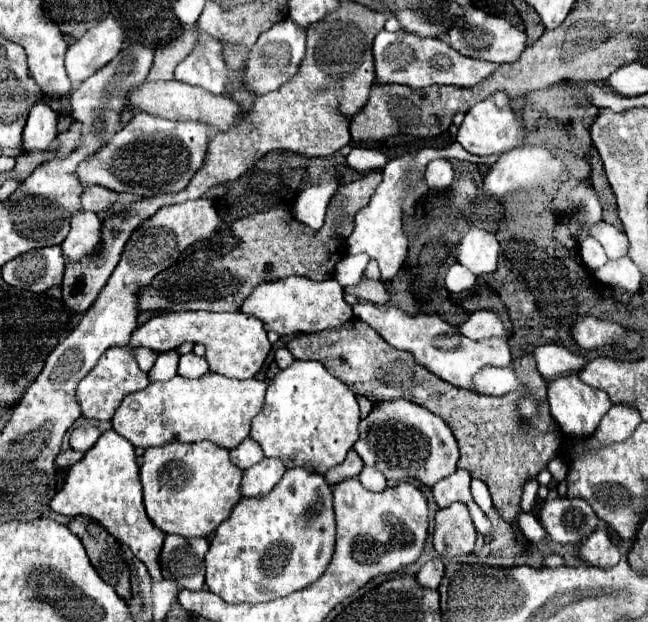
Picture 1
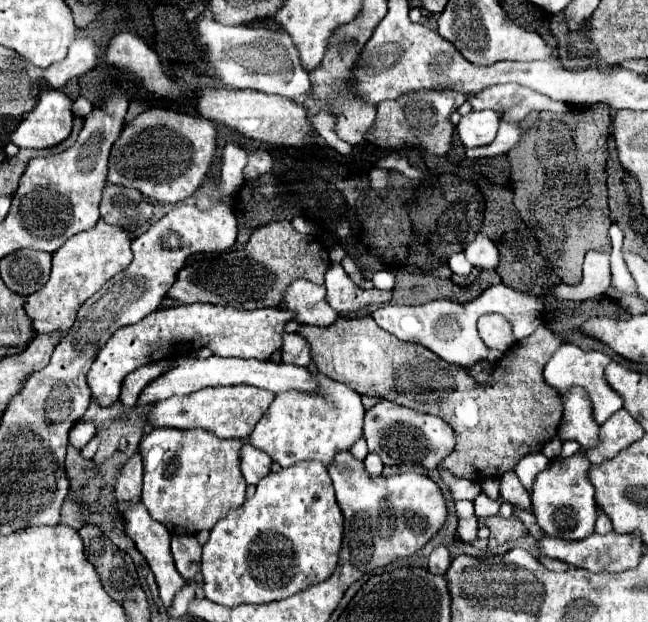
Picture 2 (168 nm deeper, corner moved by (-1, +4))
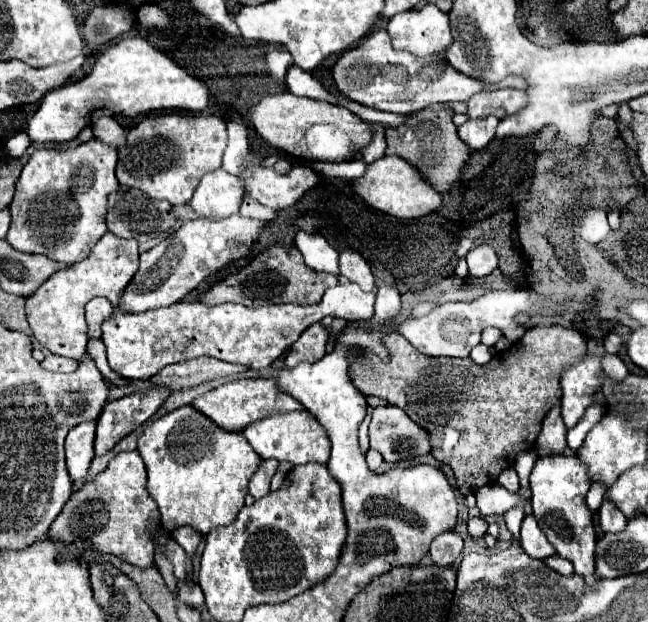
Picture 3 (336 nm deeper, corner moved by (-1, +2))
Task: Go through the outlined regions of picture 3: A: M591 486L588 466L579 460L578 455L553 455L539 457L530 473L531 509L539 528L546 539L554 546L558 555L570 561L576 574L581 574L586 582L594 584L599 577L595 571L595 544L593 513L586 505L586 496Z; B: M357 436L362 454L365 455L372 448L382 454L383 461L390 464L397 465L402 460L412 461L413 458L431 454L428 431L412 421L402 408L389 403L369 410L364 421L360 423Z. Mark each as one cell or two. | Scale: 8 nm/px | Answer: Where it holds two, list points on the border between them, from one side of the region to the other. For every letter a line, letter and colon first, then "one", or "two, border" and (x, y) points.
A: one
B: two, border (369, 412), (368, 430), (369, 447)

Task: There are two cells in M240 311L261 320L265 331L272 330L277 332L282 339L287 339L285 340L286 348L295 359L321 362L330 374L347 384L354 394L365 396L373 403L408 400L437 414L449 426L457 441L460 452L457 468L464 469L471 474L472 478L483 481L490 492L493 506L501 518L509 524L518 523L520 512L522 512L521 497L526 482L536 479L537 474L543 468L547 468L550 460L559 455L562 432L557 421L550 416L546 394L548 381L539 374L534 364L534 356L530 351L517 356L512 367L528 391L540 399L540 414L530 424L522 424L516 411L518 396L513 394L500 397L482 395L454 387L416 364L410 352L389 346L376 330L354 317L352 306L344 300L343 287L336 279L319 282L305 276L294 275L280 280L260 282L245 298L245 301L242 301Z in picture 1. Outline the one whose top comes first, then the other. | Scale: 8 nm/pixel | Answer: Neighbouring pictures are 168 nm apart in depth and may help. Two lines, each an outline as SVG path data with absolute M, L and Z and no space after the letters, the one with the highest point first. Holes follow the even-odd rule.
M301 275L257 283L242 301L240 311L261 320L265 331L277 332L282 339L341 327L354 317L352 306L344 300L343 287L336 279L319 282Z
M352 317L341 327L291 336L285 343L295 359L318 360L358 396L365 396L373 403L408 400L437 414L457 441L460 452L457 468L483 481L493 506L509 524L518 523L526 482L536 479L550 460L559 455L562 432L557 421L550 416L546 394L548 381L539 374L530 351L517 356L512 367L528 391L540 399L540 414L530 424L522 424L516 411L518 396L482 395L454 387L416 364L410 352L389 346L376 330L357 317Z

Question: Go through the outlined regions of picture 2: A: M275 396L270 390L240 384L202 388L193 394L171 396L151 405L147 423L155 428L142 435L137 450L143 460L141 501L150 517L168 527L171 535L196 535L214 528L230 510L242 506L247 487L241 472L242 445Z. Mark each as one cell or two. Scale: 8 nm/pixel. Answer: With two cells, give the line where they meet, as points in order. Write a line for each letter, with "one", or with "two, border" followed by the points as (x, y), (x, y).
A: two, border (155, 427), (163, 425), (184, 429), (201, 427), (219, 437), (242, 438), (244, 440)

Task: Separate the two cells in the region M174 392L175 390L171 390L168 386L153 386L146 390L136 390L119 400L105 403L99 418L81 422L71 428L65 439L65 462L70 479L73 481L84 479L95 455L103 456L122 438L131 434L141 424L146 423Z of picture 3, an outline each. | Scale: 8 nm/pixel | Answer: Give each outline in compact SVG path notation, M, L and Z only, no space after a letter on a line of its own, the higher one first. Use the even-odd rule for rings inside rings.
M153 386L146 390L136 390L131 394L114 400L114 402L105 403L103 410L97 418L97 427L94 439L94 452L97 456L103 456L108 450L115 446L122 438L131 434L138 426L148 421L160 408L160 405L174 393L168 386Z
M97 419L81 422L68 431L65 439L65 462L70 479L84 479L95 456L94 439Z

